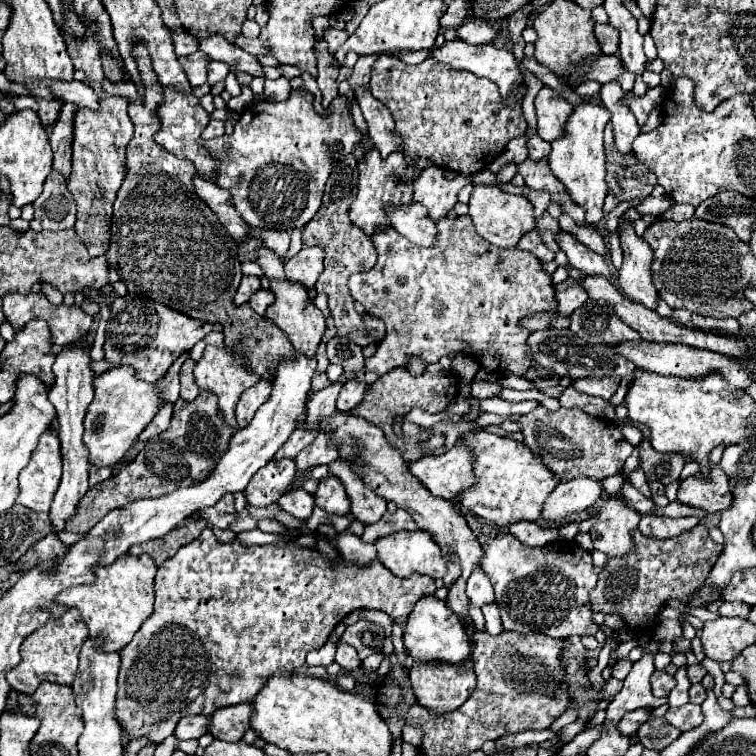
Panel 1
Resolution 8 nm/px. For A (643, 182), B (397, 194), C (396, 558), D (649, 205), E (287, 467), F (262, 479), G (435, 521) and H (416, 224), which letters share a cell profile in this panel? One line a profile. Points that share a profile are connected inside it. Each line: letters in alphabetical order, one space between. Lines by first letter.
A
B
C
D
E F
G
H

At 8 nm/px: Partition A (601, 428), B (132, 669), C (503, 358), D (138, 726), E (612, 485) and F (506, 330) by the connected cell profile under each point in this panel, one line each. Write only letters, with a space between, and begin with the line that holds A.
A
B D
C F
E

